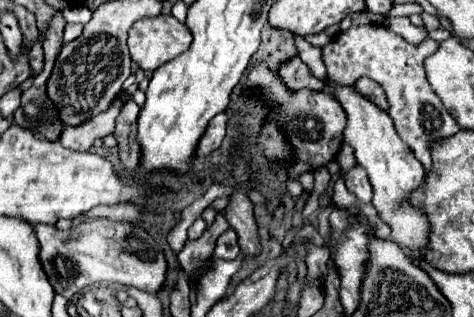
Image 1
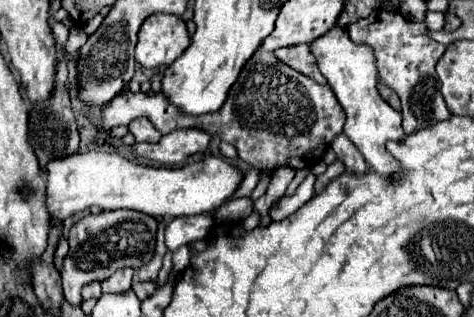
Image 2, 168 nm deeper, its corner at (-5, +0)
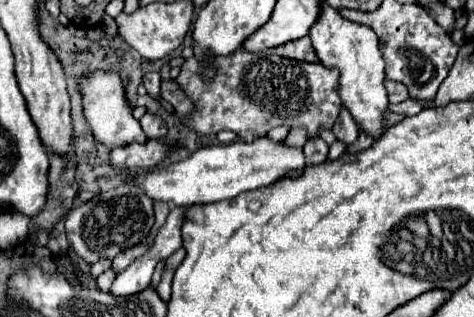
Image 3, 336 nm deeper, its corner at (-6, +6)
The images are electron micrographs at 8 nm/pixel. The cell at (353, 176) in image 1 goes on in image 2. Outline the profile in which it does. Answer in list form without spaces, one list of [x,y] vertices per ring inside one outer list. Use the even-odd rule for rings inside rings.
[[[343,134],[335,136],[335,140],[331,142],[331,148],[335,150],[337,158],[347,166],[347,170],[357,172],[357,174],[367,172],[367,164],[365,164],[365,160],[363,160],[361,152],[355,148],[353,142],[349,142],[347,136],[343,136]]]

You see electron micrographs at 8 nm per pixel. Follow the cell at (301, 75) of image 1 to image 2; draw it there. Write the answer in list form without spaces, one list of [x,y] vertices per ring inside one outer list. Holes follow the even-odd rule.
[[[307,44],[287,46],[287,48],[281,48],[281,50],[275,50],[275,56],[277,56],[283,64],[295,68],[297,72],[303,72],[303,74],[311,76],[315,82],[327,84],[325,76],[319,72],[317,62],[315,62],[315,56],[311,54],[311,50],[309,50]]]

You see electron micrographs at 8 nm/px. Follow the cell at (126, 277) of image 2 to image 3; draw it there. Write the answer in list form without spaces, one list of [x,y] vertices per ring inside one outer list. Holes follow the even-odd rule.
[[[144,244],[134,246],[134,248],[130,248],[130,250],[124,250],[122,254],[118,254],[118,256],[112,260],[112,270],[114,270],[116,274],[120,274],[120,272],[126,270],[136,258],[140,258],[144,252],[146,252],[146,246],[144,246]]]

